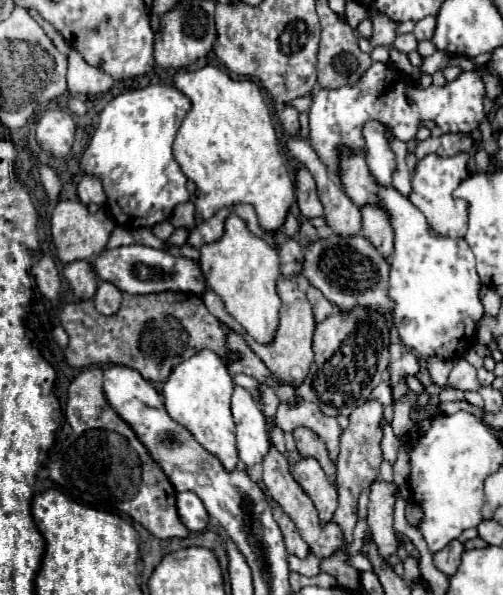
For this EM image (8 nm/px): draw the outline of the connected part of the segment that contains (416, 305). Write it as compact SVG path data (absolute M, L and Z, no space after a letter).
M348 149L340 155L340 181L344 185L346 195L358 205L378 205L394 227L394 255L390 261L390 289L388 295L394 301L394 323L398 329L398 335L402 343L410 349L416 349L422 357L436 355L440 359L460 359L472 345L474 331L478 321L484 317L484 307L478 297L480 279L476 273L476 261L474 253L470 251L468 243L464 239L452 239L452 237L440 237L434 233L434 229L428 225L426 217L408 201L408 197L400 195L394 187L382 187L374 175L370 173L366 161L362 155L352 153Z

